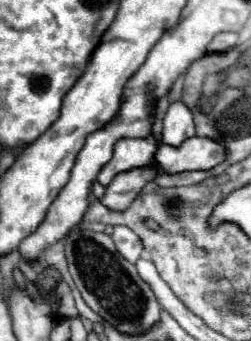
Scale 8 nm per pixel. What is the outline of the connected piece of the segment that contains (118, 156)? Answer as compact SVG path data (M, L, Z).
M152 134L148 136L148 140L140 140L140 138L118 140L116 146L114 146L112 160L108 164L104 164L104 168L98 172L96 180L102 186L108 186L112 182L112 176L116 176L116 172L156 164L154 162L156 148L158 148L158 142L156 142L156 138Z

